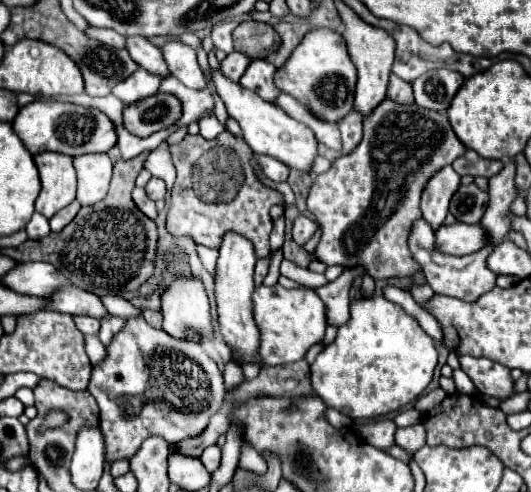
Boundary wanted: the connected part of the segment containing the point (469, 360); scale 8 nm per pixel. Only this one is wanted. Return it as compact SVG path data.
M461 356L459 362L481 394L499 400L505 400L515 394L515 380L511 378L511 370L507 366L473 356Z

